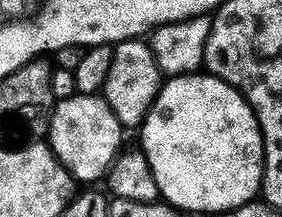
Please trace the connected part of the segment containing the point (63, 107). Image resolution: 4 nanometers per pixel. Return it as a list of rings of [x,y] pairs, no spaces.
[[[74,93],[66,99],[58,99],[53,104],[53,110],[48,116],[49,136],[47,142],[57,155],[57,160],[69,170],[74,180],[85,185],[93,185],[96,179],[104,180],[109,168],[116,162],[117,156],[123,150],[121,122],[100,95],[82,95]]]

